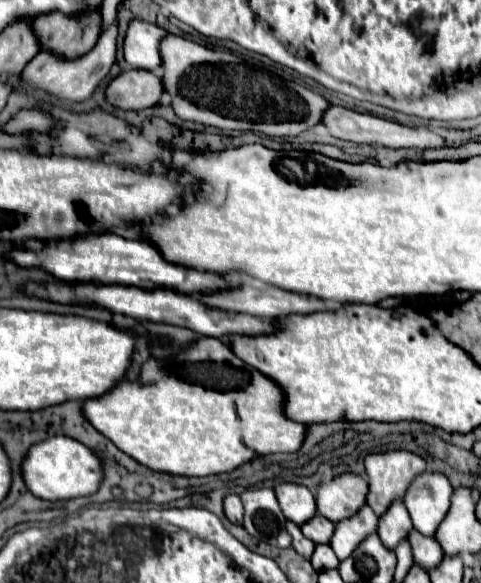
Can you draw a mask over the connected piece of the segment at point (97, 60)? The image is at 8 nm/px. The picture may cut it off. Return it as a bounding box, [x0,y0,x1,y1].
[21,20,117,100]

